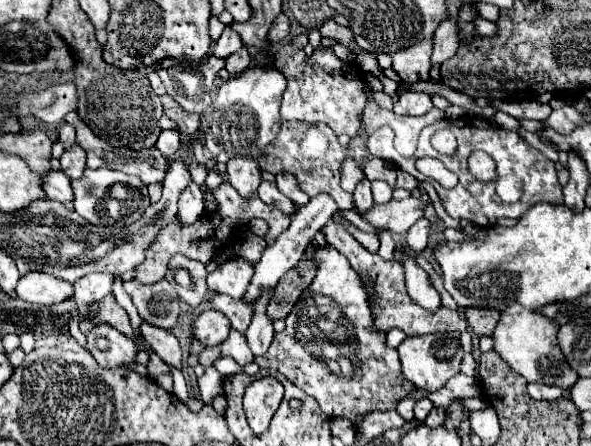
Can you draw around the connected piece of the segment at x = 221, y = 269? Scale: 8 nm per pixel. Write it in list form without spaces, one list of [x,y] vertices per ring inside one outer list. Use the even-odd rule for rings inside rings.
[[[242,258],[228,260],[226,264],[218,266],[212,274],[208,274],[208,288],[218,294],[228,294],[232,298],[242,298],[244,290],[252,280],[254,266]]]

